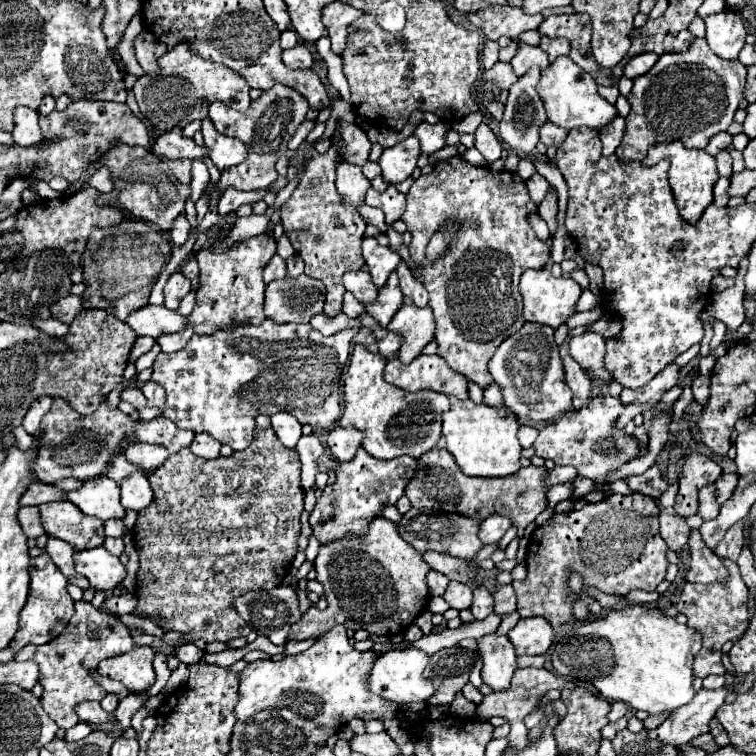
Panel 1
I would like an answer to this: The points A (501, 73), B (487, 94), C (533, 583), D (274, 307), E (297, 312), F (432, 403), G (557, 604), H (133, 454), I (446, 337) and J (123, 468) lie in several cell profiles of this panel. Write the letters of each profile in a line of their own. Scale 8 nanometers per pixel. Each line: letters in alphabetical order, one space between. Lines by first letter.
A B
C G
D E
F
H
I
J

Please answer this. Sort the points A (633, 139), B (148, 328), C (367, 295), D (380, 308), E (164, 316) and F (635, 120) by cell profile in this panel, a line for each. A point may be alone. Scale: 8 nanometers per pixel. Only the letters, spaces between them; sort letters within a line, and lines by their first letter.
A F
B E
C
D

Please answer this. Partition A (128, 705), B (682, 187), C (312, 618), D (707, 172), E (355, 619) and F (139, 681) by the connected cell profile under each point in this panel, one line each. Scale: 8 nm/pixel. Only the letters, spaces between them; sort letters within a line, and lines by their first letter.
A
B D
C E
F

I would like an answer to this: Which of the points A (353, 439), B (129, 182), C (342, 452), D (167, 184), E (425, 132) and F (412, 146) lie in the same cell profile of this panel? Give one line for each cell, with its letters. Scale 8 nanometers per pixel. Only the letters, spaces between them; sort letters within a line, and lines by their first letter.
A C
B D
E
F

